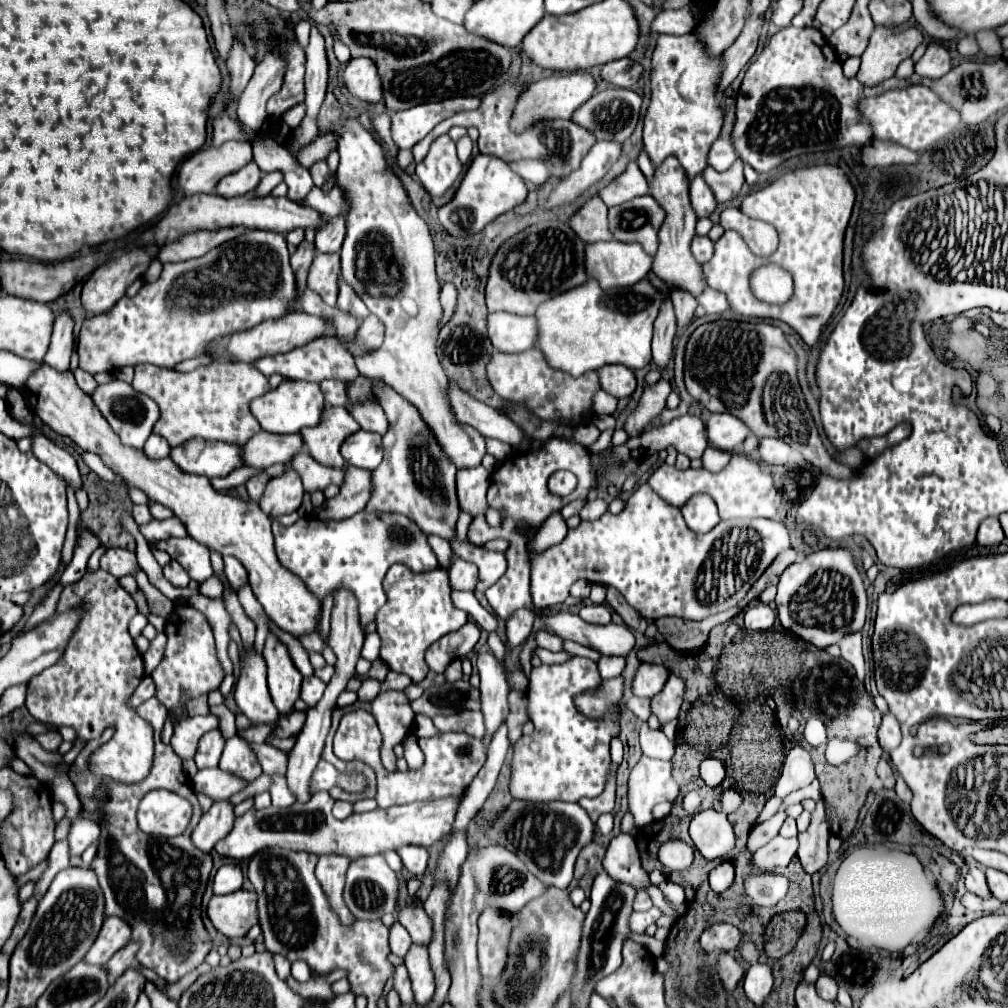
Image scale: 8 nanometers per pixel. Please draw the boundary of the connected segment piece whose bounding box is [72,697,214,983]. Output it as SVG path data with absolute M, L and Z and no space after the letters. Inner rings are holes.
M150 697L144 703L148 705L144 719L148 719L148 723L152 725L154 743L156 743L148 779L142 779L140 783L132 783L132 785L110 779L106 799L102 801L92 799L94 789L98 789L104 781L88 773L88 761L90 761L90 755L112 737L115 729L108 727L100 739L90 741L86 749L76 757L74 769L72 769L72 781L76 785L76 791L84 809L88 811L102 809L106 813L106 821L100 823L102 835L98 839L98 845L100 845L98 855L94 857L90 865L96 871L100 879L100 887L106 897L106 915L118 915L126 923L130 923L132 941L140 941L142 945L136 959L144 967L156 971L168 983L176 983L186 973L194 971L214 945L200 919L200 903L202 903L202 893L206 889L206 883L212 871L212 855L194 847L190 839L192 829L198 825L202 817L202 809L190 785L190 779L182 771L180 757L174 755L170 745L164 745L160 741L160 731L168 711L156 697ZM152 789L176 791L178 795L184 795L194 805L194 817L184 835L164 839L164 837L144 835L140 831L136 823L136 811L144 793Z

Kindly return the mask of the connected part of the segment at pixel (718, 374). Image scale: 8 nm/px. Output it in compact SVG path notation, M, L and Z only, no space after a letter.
M726 321L698 325L688 339L684 357L686 391L712 413L730 413L744 421L756 437L776 437L798 449L822 473L848 479L854 469L834 461L818 435L796 377L796 353L784 333L768 323Z

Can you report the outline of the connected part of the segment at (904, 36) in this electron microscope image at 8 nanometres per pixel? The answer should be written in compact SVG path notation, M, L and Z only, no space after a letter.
M876 27L866 51L862 53L862 63L856 79L868 87L890 79L896 73L896 67L908 59L920 43L922 33L916 27Z

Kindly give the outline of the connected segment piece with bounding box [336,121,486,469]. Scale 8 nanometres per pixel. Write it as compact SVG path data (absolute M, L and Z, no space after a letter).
M346 121L346 125L338 129L338 135L340 135L338 139L340 165L336 173L336 185L342 189L344 199L348 199L348 213L346 213L348 231L342 245L342 277L356 291L356 295L360 295L366 307L376 317L380 317L380 321L386 325L386 339L382 347L370 355L354 357L356 367L360 375L376 377L392 385L396 391L400 391L400 395L408 403L412 403L418 409L422 421L432 431L444 455L448 455L448 459L456 465L456 469L476 467L486 455L484 437L476 429L458 423L456 417L452 415L446 397L448 379L436 359L436 333L438 333L436 323L442 315L442 307L438 301L440 283L434 271L434 245L432 245L428 225L414 211L410 197L402 187L402 181L392 171L386 169L388 163L384 157L384 149L374 141L374 137L358 121Z

